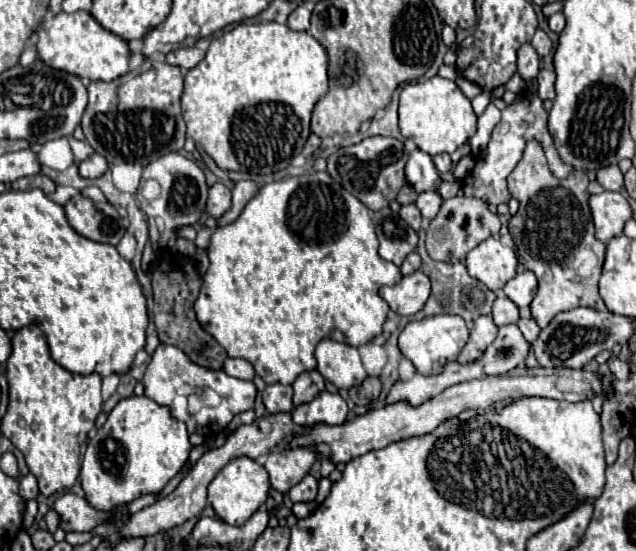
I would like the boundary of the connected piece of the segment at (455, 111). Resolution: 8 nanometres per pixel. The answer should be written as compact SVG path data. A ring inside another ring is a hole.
M434 75L426 81L406 83L400 91L398 117L402 135L412 139L428 155L454 153L476 133L476 115L470 99L460 91L454 81L440 75Z

